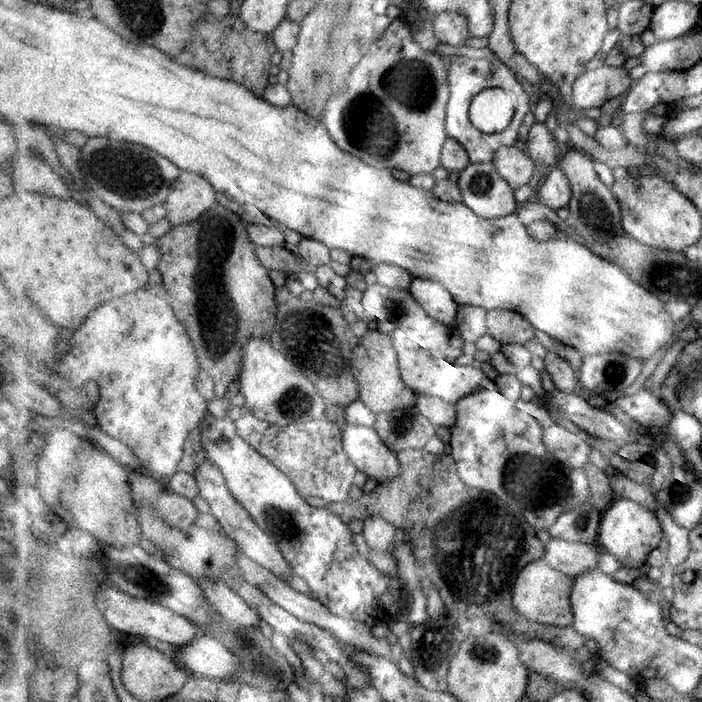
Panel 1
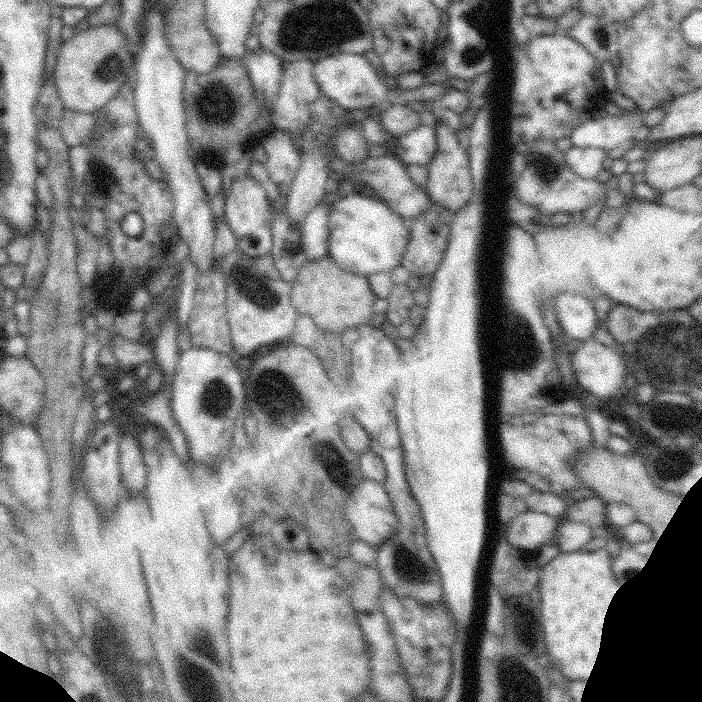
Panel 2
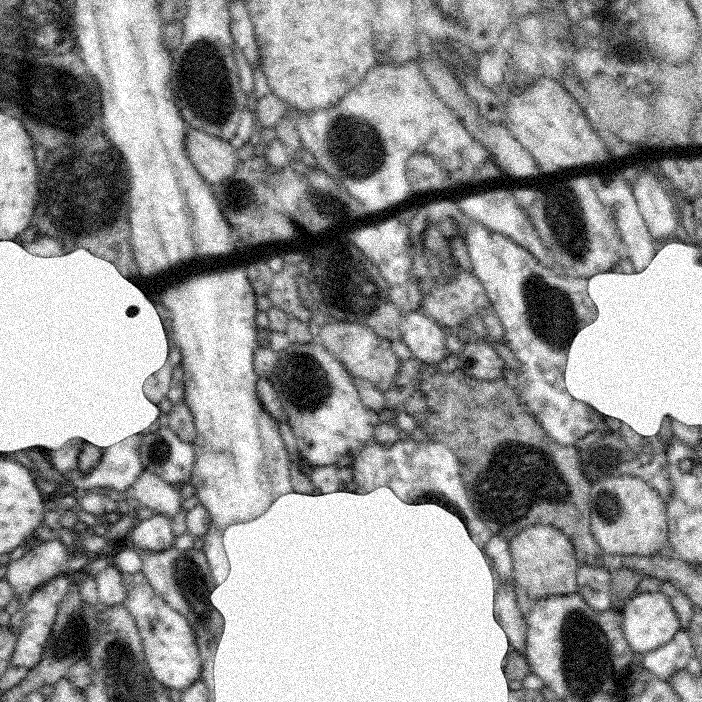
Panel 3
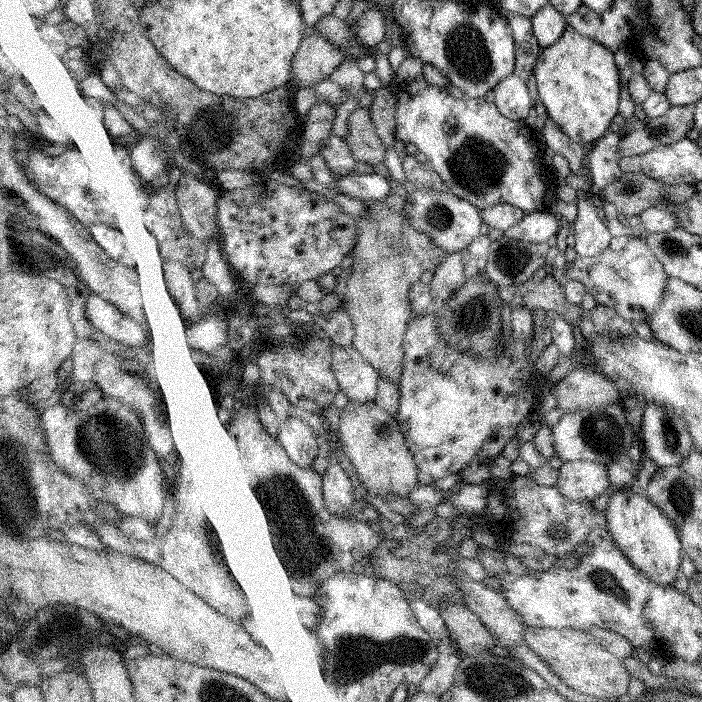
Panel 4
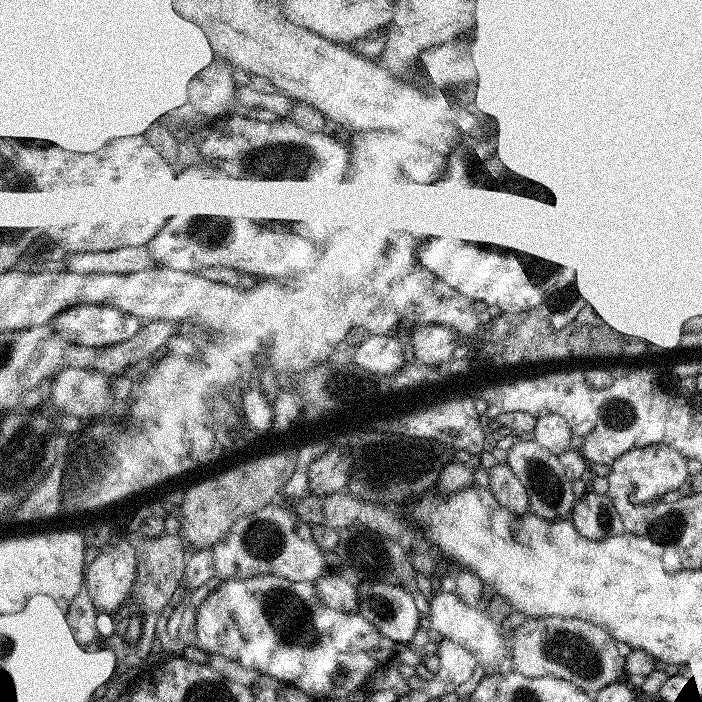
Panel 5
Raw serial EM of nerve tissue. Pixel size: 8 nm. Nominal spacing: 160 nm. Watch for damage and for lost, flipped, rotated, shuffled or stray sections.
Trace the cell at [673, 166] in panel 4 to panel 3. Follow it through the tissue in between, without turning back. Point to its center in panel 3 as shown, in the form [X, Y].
[41, 612]

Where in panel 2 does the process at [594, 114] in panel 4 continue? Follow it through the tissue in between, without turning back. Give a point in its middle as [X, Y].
[644, 254]

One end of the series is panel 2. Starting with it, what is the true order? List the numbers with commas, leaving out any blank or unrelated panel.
2, 1, 3, 5, 4

